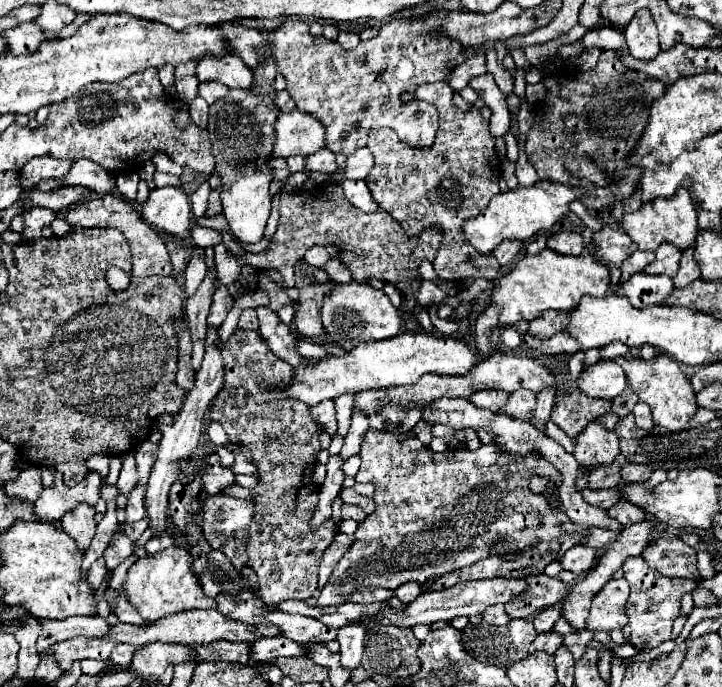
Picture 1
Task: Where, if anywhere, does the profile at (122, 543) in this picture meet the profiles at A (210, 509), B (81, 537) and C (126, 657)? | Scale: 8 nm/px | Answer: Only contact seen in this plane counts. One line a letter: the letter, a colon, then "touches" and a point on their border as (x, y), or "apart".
A: apart
B: apart
C: apart

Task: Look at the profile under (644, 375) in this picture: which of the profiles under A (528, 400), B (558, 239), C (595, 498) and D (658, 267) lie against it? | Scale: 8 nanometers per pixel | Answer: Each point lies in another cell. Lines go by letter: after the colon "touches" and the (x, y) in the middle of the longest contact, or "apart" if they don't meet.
A: apart
B: apart
C: apart
D: apart

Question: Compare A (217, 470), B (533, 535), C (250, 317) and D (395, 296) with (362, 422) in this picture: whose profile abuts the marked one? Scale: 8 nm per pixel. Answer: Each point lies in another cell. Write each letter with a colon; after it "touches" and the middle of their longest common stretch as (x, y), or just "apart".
A: apart
B: touches (362, 440)
C: apart
D: apart

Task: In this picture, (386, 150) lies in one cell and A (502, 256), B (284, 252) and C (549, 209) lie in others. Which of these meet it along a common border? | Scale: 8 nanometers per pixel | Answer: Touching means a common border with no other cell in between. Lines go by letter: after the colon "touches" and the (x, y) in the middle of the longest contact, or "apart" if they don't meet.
A: touches (496, 259)
B: touches (420, 233)
C: touches (471, 218)

